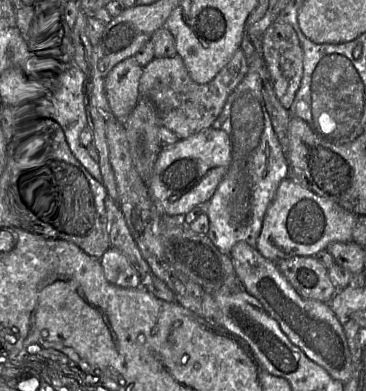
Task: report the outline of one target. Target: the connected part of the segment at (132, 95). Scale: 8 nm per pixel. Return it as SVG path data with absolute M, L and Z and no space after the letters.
M132 56L119 62L110 71L104 85L110 108L109 117L123 122L132 112L141 97L139 84L143 69Z

